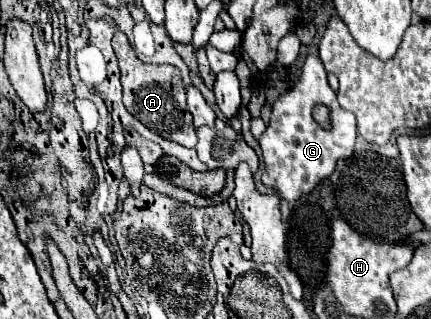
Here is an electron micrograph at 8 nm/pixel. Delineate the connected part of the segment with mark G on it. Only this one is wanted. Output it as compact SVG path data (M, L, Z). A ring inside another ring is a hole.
M310 53L302 65L300 79L274 101L270 123L258 139L264 161L262 183L272 187L280 199L288 203L298 201L300 195L310 193L322 179L332 175L338 159L348 159L352 155L356 135L356 117L338 105L318 53ZM318 103L330 109L330 131L322 129L312 119L312 107Z

